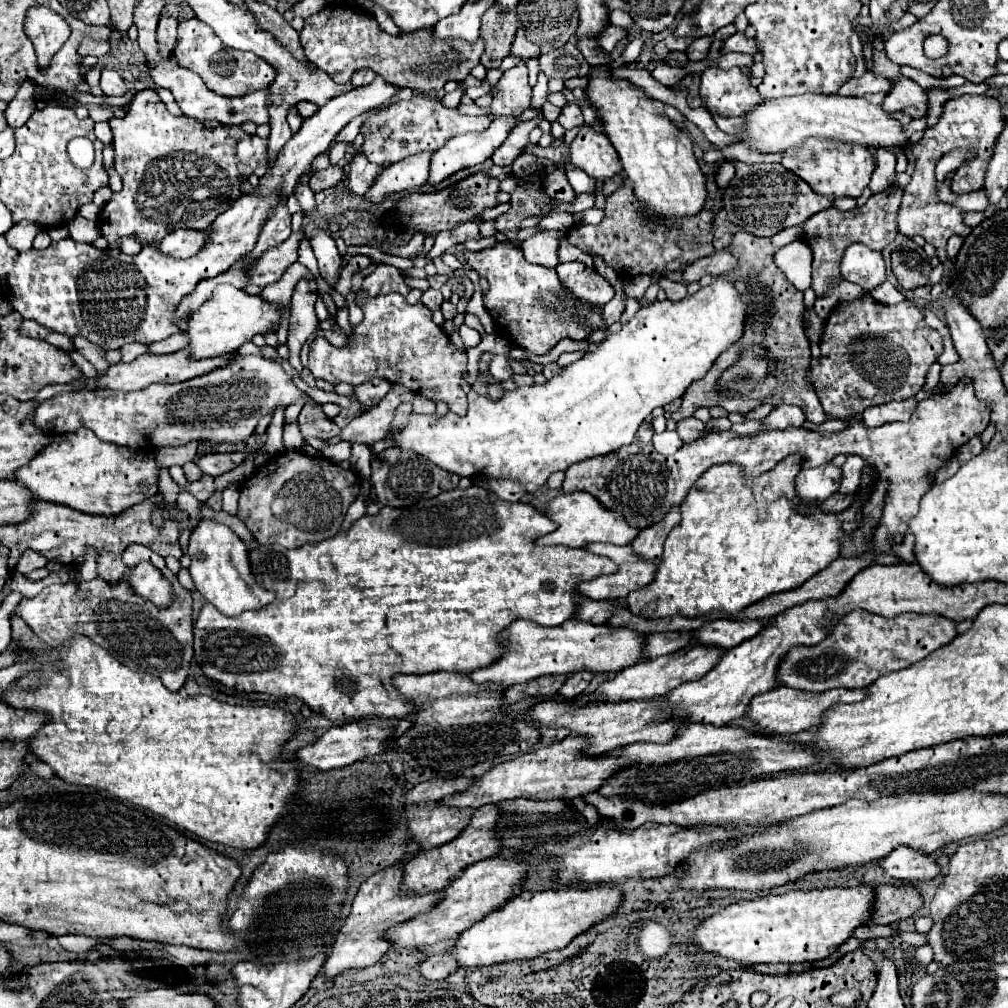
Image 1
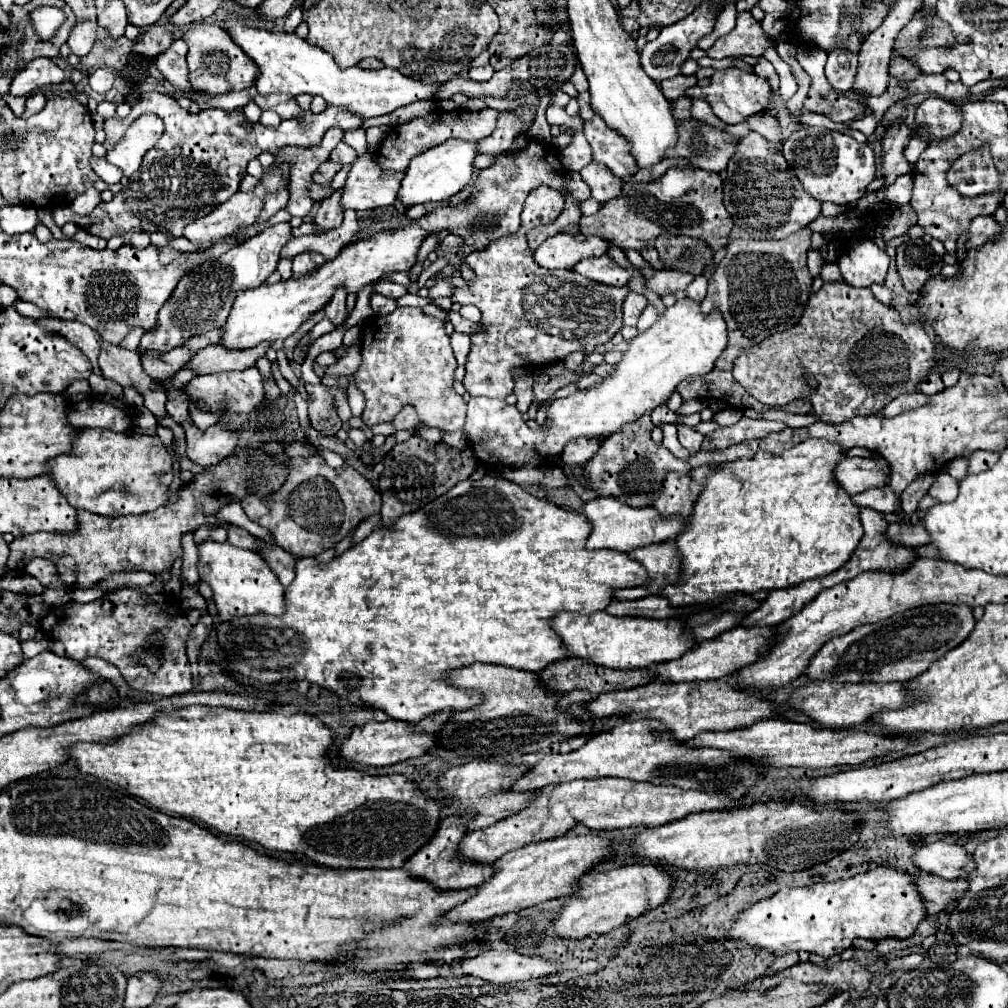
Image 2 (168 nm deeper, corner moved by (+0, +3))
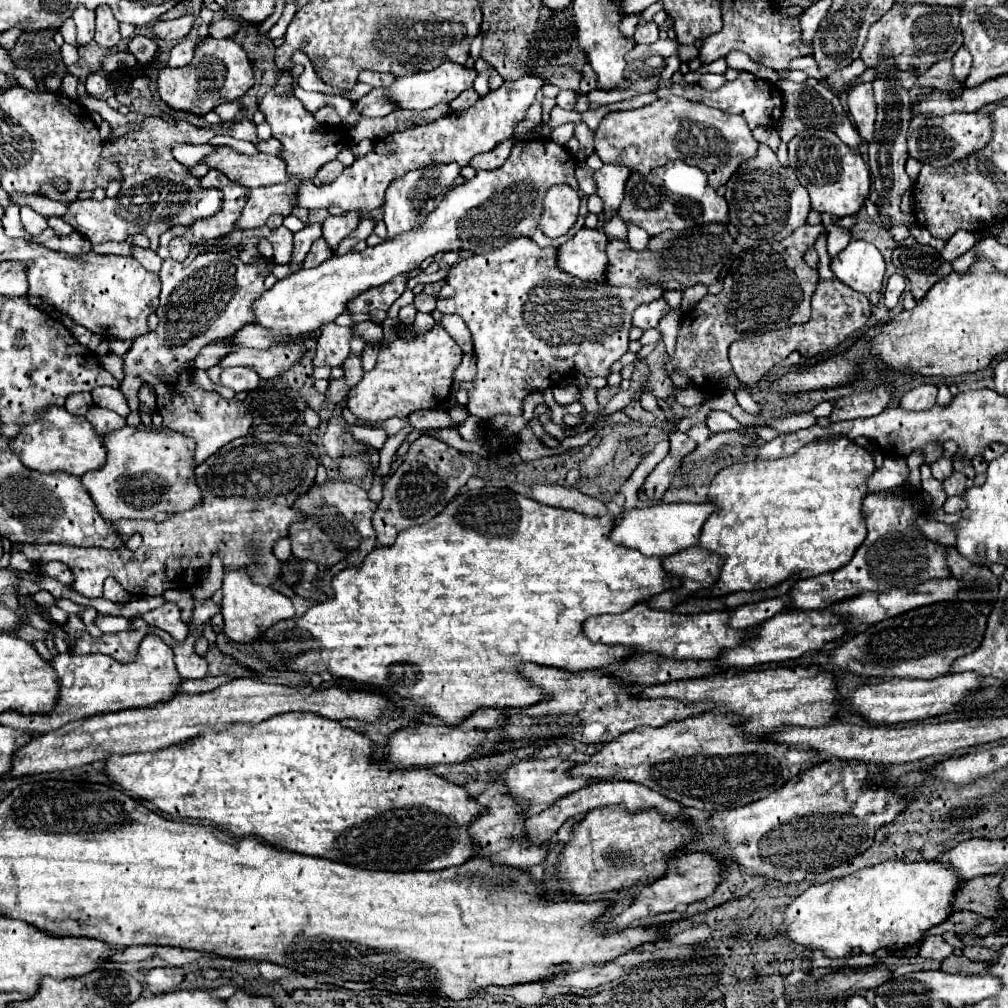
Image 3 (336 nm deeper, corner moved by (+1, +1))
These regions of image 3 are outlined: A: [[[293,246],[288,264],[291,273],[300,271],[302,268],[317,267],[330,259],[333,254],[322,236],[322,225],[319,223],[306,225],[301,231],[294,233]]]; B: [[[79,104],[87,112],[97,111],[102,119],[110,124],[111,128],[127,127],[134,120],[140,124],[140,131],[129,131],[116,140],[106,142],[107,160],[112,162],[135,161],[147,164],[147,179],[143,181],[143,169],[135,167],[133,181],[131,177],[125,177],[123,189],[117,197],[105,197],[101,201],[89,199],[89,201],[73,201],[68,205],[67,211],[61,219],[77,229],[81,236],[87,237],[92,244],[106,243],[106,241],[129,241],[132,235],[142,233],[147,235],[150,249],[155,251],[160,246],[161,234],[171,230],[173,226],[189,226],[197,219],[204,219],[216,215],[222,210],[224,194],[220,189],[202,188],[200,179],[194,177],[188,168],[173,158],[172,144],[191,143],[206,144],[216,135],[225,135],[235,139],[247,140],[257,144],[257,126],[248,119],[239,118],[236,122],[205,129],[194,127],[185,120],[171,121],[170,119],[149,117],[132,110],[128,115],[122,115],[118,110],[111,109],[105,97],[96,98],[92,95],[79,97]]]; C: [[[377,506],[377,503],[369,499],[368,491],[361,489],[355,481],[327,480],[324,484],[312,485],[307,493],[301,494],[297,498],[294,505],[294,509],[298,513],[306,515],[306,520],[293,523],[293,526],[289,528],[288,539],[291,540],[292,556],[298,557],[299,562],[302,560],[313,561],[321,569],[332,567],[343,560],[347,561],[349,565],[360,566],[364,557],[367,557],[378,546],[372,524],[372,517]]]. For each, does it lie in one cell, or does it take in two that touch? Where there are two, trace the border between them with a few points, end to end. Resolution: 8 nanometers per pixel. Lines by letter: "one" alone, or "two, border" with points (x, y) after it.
A: two, border (322, 236), (312, 243), (301, 262), (302, 267)
B: one
C: one

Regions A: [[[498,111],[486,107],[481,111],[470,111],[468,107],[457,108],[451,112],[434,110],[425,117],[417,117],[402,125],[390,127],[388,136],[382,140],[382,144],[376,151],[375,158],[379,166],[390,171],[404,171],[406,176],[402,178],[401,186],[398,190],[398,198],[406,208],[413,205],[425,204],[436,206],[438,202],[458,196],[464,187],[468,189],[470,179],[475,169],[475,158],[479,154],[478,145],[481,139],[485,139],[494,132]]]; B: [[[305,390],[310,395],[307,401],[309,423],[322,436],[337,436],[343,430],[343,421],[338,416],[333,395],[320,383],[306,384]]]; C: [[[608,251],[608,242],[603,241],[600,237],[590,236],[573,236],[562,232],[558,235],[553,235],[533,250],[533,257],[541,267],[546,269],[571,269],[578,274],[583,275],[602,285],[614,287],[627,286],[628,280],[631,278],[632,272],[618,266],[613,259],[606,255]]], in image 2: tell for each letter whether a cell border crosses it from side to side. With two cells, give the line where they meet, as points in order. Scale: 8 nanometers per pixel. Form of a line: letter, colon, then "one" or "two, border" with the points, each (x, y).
A: two, border (478, 142), (457, 137), (447, 138), (414, 156), (406, 169)
B: one
C: two, border (605, 254), (581, 258), (570, 268)

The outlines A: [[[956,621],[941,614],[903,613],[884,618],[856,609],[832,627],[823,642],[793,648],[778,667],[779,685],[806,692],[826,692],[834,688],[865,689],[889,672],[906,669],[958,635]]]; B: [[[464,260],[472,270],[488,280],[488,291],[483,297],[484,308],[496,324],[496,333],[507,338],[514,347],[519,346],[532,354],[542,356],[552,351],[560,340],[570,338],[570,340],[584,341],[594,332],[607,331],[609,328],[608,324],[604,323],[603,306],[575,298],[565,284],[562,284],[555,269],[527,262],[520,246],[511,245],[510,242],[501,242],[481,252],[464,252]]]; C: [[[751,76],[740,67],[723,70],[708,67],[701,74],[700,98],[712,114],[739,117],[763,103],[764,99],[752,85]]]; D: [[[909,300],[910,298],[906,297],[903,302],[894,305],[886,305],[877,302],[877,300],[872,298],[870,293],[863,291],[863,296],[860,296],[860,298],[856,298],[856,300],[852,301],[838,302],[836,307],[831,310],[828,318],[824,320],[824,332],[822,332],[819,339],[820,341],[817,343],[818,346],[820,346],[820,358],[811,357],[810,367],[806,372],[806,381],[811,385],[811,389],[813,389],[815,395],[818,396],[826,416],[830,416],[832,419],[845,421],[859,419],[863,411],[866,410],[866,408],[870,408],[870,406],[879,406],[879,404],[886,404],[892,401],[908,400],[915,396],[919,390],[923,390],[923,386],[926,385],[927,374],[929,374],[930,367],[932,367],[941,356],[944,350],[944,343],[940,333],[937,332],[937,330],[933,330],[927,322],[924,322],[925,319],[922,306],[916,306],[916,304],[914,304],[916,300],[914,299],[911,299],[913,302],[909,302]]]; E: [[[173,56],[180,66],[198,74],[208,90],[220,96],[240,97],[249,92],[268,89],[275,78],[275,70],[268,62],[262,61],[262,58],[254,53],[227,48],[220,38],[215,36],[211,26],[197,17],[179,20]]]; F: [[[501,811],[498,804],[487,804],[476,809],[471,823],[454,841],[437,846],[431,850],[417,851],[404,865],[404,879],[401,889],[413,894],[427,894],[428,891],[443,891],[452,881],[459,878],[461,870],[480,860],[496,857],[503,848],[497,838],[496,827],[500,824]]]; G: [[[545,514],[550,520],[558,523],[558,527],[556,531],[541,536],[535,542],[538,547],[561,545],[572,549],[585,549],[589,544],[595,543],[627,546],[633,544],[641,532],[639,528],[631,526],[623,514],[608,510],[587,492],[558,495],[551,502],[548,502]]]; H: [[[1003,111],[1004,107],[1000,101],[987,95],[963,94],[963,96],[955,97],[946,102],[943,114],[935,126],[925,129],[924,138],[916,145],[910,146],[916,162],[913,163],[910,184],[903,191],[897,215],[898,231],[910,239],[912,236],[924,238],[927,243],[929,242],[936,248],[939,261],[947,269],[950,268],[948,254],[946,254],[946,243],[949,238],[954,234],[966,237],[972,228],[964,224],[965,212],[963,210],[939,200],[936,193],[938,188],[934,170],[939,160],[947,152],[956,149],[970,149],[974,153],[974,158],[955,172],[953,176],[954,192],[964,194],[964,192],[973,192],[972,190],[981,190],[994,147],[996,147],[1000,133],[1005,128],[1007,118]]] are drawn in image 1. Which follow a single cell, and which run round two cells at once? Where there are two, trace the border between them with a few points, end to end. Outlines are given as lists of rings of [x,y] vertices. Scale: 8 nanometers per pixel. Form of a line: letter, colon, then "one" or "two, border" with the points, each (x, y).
A: one
B: one
C: one
D: one
E: one
F: one
G: one
H: one

